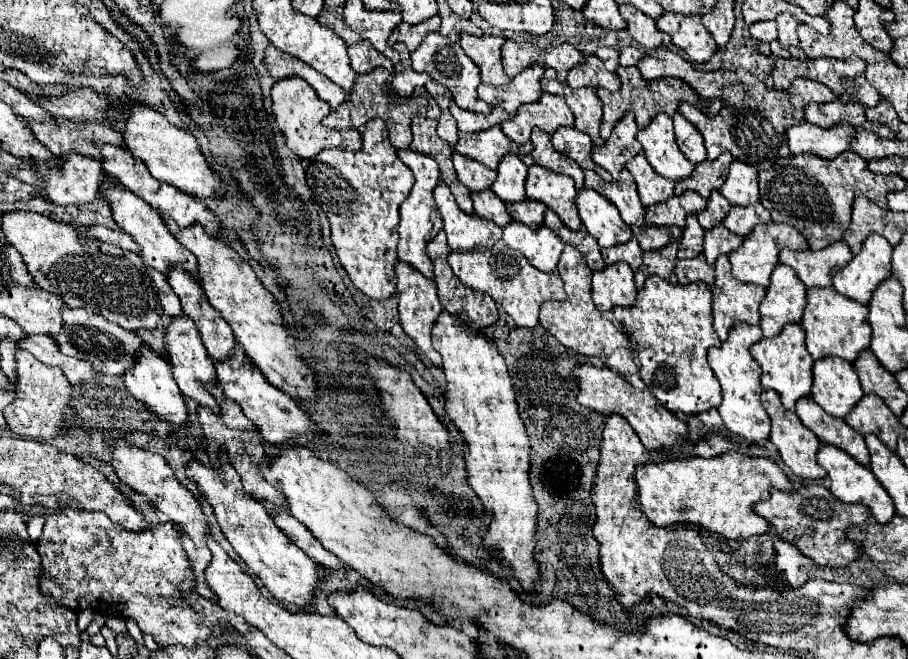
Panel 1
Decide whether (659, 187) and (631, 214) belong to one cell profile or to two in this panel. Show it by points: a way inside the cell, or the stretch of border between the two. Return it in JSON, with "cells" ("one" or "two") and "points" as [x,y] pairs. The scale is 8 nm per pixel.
{"cells":"two","points":[[625,169],[630,171],[633,181],[636,181],[638,196],[645,207]]}

